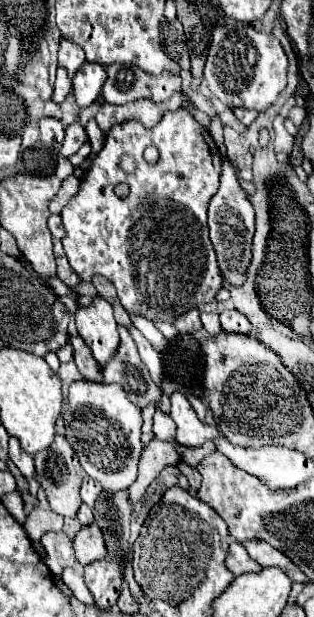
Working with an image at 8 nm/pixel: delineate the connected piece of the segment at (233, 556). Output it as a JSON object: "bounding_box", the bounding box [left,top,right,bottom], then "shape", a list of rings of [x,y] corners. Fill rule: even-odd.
{"bounding_box":[226,542,262,576],"shape":[[[230,542],[230,550],[228,550],[228,558],[226,558],[226,566],[234,576],[246,574],[246,572],[260,572],[262,566],[258,566],[258,562],[254,562],[250,558],[250,554],[244,550],[244,546],[240,542]]]}

